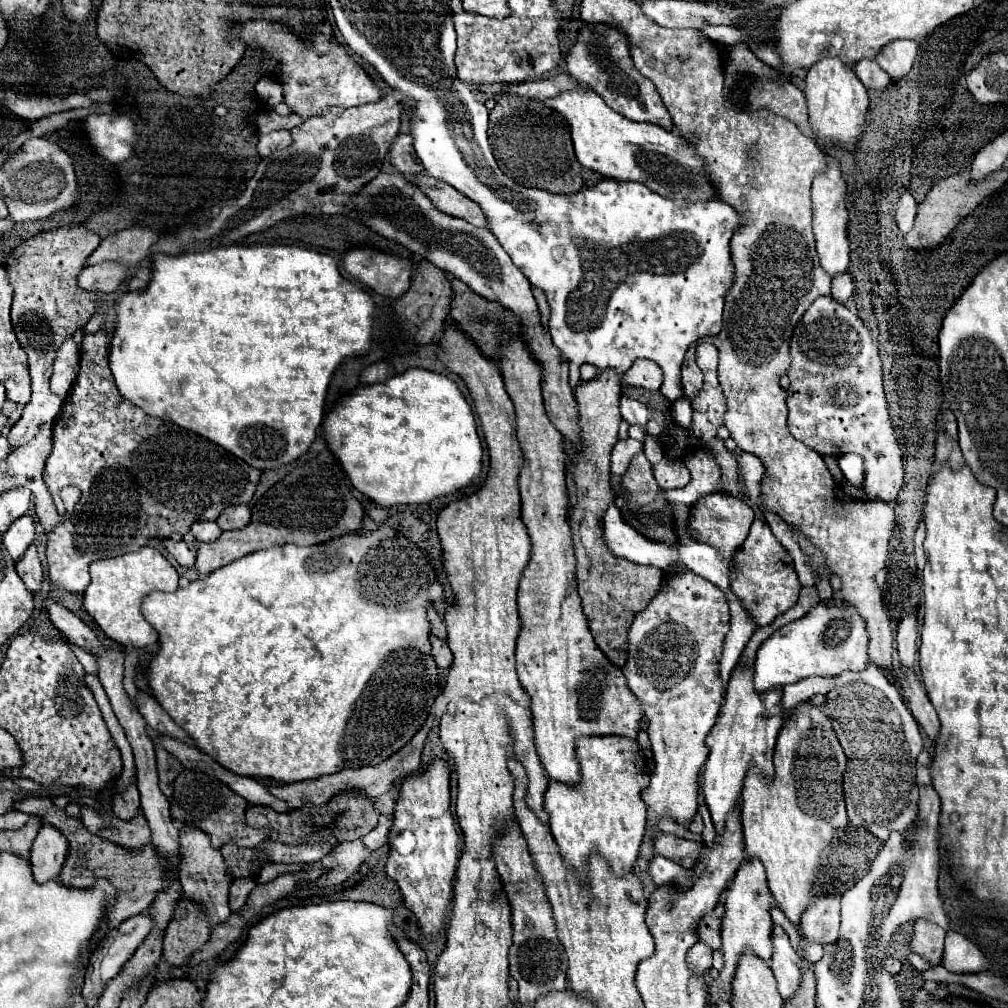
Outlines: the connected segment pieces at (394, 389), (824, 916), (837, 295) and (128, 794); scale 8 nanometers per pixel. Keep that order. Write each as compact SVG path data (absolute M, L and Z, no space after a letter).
M407 369L385 383L357 387L327 415L323 421L323 437L339 457L353 487L371 497L379 507L429 503L437 497L455 495L473 485L483 467L483 447L467 399L455 381L427 369Z
M823 895L801 917L801 935L811 943L831 943L839 933L841 895Z
M845 273L845 275L833 279L831 297L833 297L837 303L845 305L847 299L851 297L851 293L853 293L853 283L851 283L851 275L849 275L849 273Z
M129 785L123 793L113 797L113 813L121 819L131 819L139 811L139 791L137 785Z

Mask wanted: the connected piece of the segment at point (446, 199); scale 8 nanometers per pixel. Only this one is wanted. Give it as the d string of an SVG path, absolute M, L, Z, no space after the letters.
M429 175L411 177L411 181L415 185L419 185L421 191L425 195L429 195L433 205L437 205L437 209L441 209L443 213L449 213L453 217L463 217L465 221L469 221L475 227L487 227L487 217L479 209L479 205L475 201L471 201L469 197L461 195L451 185L447 185L443 181L437 181L437 179L429 177Z

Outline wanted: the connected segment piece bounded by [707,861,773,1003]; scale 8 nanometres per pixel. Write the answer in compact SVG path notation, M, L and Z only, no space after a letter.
M745 861L745 865L735 873L725 897L725 915L721 919L721 943L723 943L721 951L723 951L725 963L723 963L723 969L719 971L719 979L711 979L707 983L711 1003L719 1003L719 1001L731 1003L731 989L733 989L731 981L733 981L737 963L747 949L753 951L763 961L769 961L773 957L773 943L771 943L773 921L769 915L771 905L773 905L773 897L765 881L763 865L759 861Z

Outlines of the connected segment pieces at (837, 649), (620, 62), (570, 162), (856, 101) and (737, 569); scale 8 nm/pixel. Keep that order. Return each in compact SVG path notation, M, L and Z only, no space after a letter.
M821 601L805 617L783 625L761 643L753 665L755 691L765 693L813 675L835 677L847 669L861 671L867 665L867 643L865 623L851 605L841 609L831 601Z
M583 23L575 43L567 51L565 63L567 63L567 73L577 83L597 91L605 99L605 103L623 117L633 121L649 121L667 131L673 129L671 115L665 109L655 85L635 69L629 53L629 39L621 29L605 23L595 23L595 25Z
M499 95L489 113L489 143L501 171L515 183L555 195L573 195L583 187L581 165L575 159L565 119L535 99Z
M823 53L821 59L807 71L805 83L809 123L813 125L813 131L821 133L823 141L841 141L841 145L849 145L853 149L865 129L865 113L869 107L863 83L839 57L831 57L829 53Z
M761 519L753 521L749 537L735 553L735 563L731 569L731 589L745 603L745 609L761 627L769 625L777 615L791 609L799 599L801 583L795 573L793 559L775 539L769 525Z

